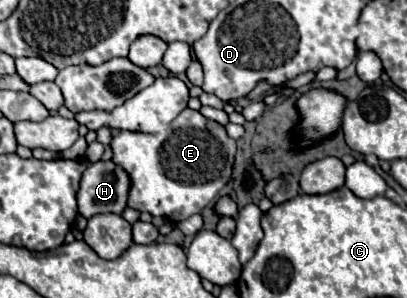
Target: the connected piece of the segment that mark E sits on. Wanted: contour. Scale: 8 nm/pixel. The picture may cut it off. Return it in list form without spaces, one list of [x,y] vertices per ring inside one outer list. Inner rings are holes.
[[[190,108],[180,112],[166,132],[140,134],[122,130],[112,138],[110,146],[114,164],[126,168],[130,176],[128,208],[162,216],[170,222],[200,214],[214,200],[232,176],[236,154],[236,142],[228,138],[224,126]]]

